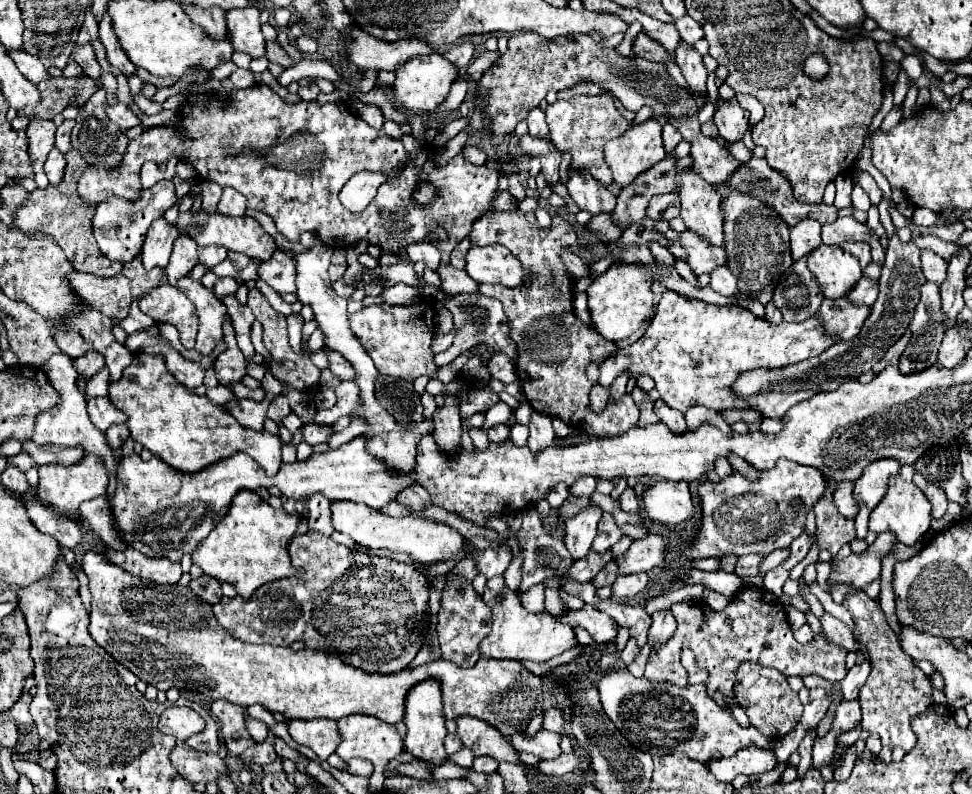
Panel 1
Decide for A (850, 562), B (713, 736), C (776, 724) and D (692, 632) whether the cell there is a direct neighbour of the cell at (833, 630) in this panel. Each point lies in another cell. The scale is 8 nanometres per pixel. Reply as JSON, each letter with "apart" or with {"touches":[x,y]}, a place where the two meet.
{"A":"apart","B":"apart","C":"apart","D":{"touches":[833,645]}}

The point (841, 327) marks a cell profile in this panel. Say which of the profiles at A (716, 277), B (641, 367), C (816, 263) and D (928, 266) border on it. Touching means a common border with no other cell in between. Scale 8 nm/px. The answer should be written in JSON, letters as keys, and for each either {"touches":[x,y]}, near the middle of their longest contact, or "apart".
{"A":"apart","B":{"touches":[822,328]},"C":{"touches":[834,299]},"D":"apart"}

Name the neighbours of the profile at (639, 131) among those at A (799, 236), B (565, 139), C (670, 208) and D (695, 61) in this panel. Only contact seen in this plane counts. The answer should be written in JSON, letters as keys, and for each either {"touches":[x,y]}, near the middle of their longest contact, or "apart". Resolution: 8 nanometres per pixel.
{"A":"apart","B":{"touches":[605,145]},"C":"apart","D":"apart"}

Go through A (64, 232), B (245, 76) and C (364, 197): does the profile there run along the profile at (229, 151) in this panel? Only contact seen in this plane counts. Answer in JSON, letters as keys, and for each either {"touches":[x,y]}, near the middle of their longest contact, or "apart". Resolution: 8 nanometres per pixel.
{"A":{"touches":[79,193]},"B":{"touches":[240,87]},"C":{"touches":[371,199]}}

